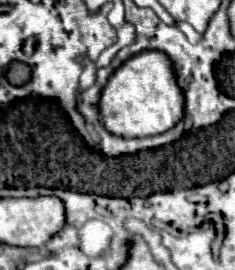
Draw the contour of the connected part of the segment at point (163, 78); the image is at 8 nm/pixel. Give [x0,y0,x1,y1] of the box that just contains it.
[100,50,184,138]

